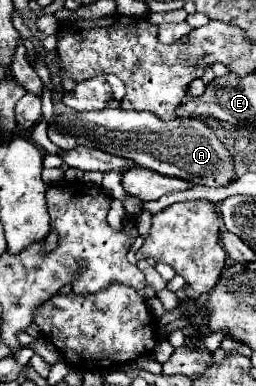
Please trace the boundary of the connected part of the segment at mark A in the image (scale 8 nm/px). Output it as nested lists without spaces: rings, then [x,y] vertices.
[[[106,108],[102,112],[66,112],[50,122],[48,138],[62,150],[92,146],[108,154],[132,160],[140,168],[148,168],[164,176],[190,180],[196,186],[218,188],[234,182],[236,178],[232,152],[198,118],[176,118],[164,122],[150,112],[122,108]]]

